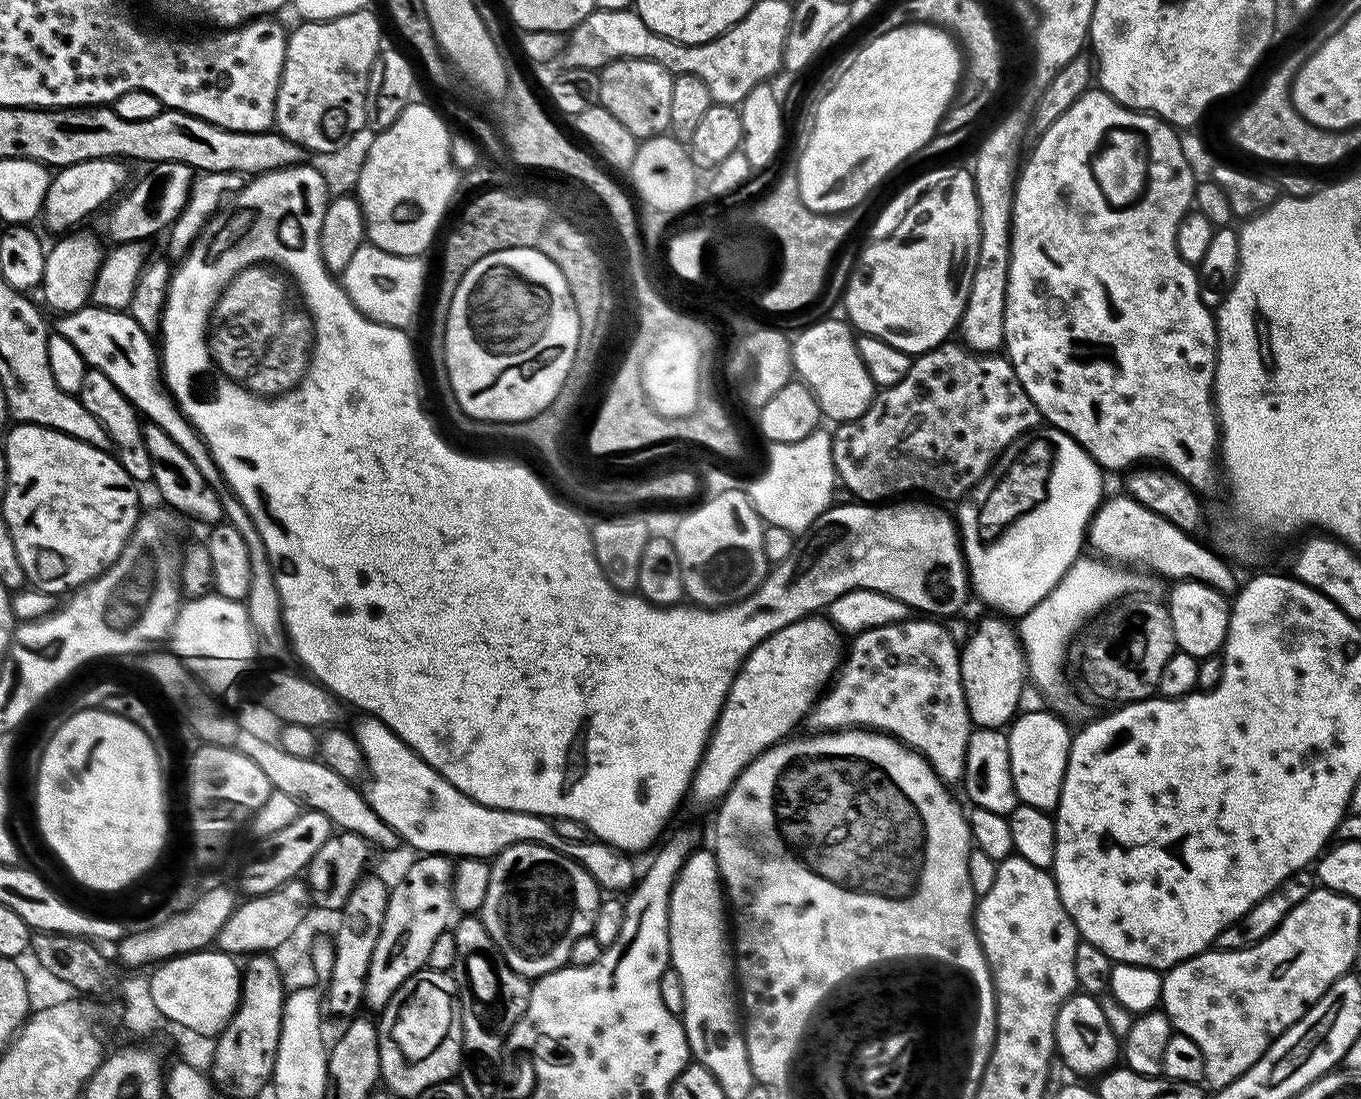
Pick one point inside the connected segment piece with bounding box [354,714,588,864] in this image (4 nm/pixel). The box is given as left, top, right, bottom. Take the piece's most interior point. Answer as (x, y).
(422, 806)

